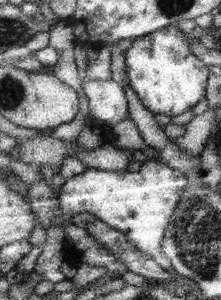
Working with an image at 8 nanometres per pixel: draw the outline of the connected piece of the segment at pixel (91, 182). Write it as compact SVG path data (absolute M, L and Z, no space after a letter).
M150 159L138 171L88 168L83 175L66 181L60 193L63 215L71 221L78 213L91 212L128 235L141 253L171 269L174 265L165 255L164 241L168 237L169 226L173 225L173 217L176 217L177 206L184 201L185 190L189 189L191 181L181 170Z

